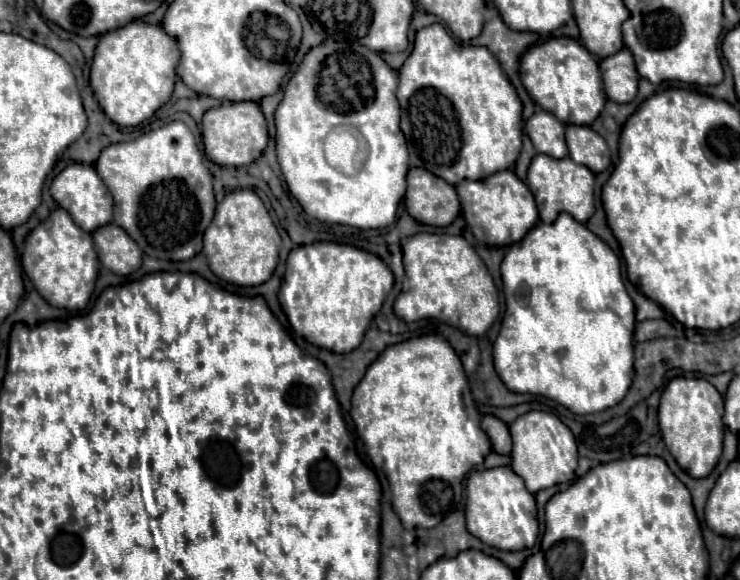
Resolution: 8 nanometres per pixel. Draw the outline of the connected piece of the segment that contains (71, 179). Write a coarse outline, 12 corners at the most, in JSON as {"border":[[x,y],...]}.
{"border":[[68,165],[50,195],[88,233],[112,221],[112,199],[90,165]]}

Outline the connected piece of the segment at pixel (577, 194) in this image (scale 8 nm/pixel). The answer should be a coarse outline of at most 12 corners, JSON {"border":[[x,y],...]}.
{"border":[[570,157],[528,169],[544,223],[594,213],[594,173]]}

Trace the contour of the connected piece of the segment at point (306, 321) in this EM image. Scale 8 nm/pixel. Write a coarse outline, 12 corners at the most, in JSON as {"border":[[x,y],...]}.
{"border":[[340,243],[286,259],[280,305],[334,353],[362,343],[394,285],[380,257]]}

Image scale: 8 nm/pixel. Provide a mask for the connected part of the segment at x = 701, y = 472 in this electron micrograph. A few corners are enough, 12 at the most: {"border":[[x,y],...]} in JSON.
{"border":[[676,377],[658,407],[678,465],[708,477],[722,453],[724,399]]}

